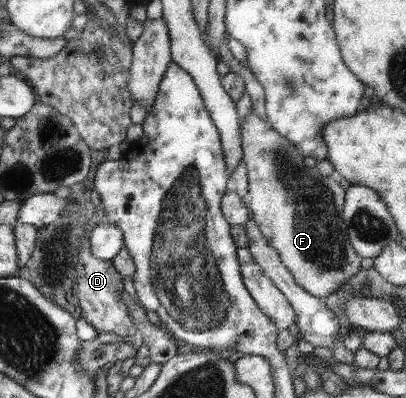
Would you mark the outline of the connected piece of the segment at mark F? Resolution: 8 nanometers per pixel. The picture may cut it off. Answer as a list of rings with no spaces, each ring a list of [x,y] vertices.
[[[252,110],[242,121],[239,121],[241,131],[242,159],[246,166],[248,177],[248,192],[245,204],[260,229],[260,234],[267,239],[268,245],[274,248],[280,262],[289,270],[295,283],[308,294],[321,300],[326,299],[332,292],[356,275],[360,268],[360,256],[350,248],[346,225],[340,222],[342,212],[342,196],[344,190],[332,182],[332,186],[324,184],[315,167],[300,166],[302,153],[281,134],[276,133],[267,124],[262,123]]]

